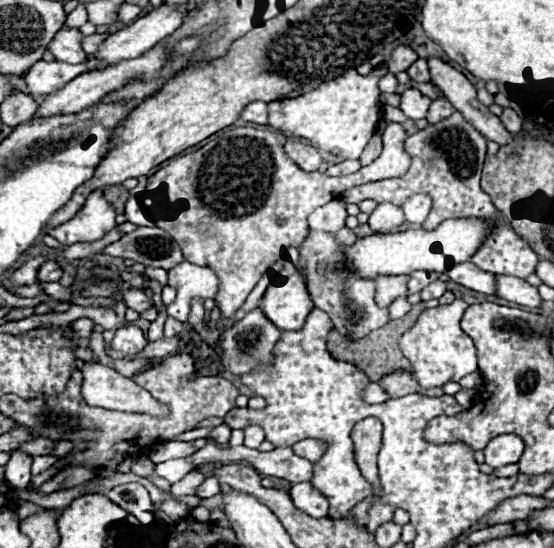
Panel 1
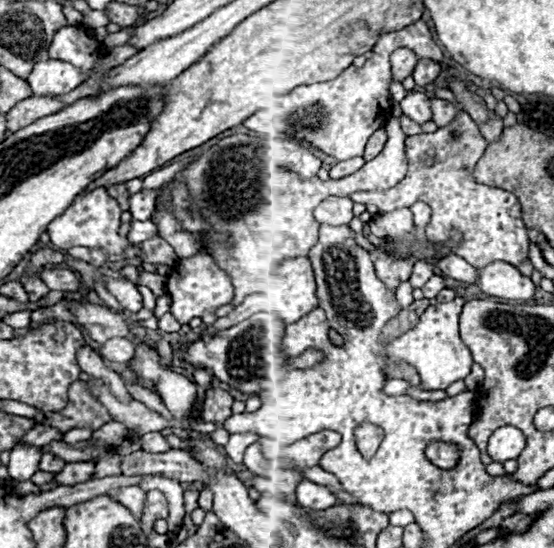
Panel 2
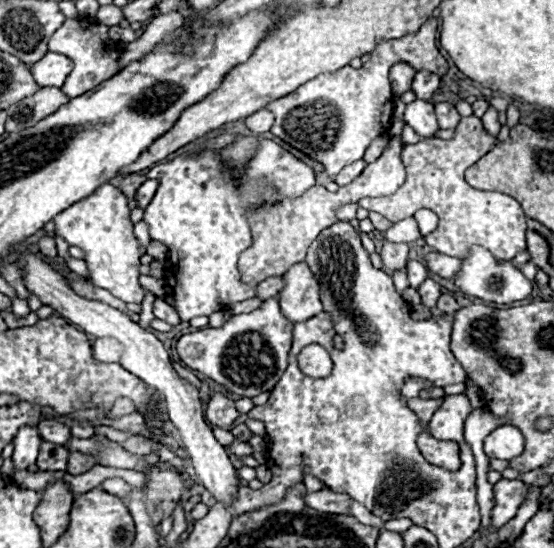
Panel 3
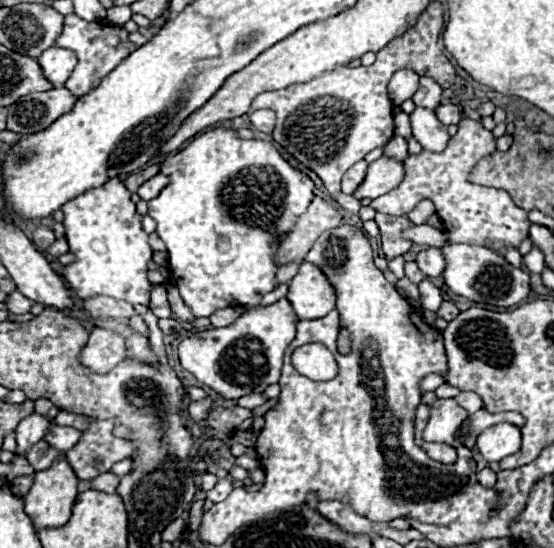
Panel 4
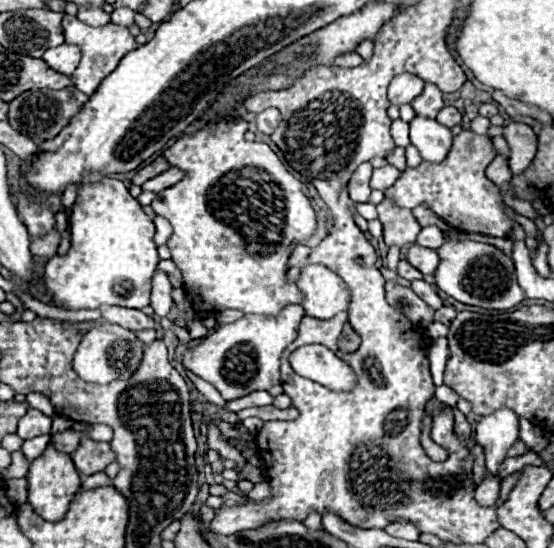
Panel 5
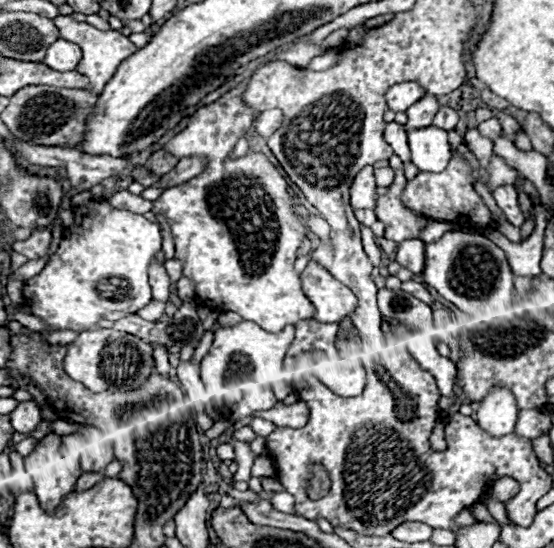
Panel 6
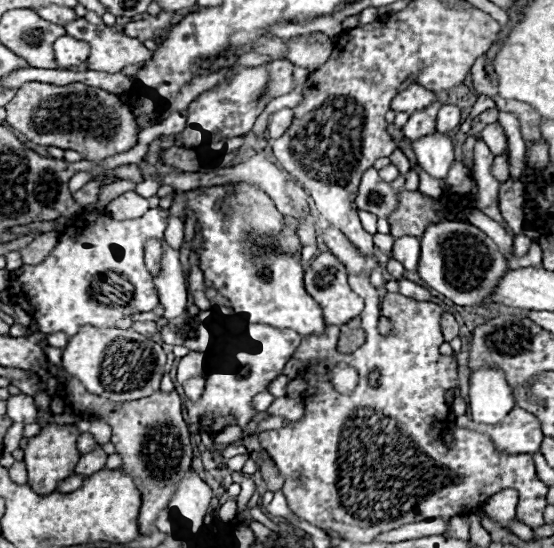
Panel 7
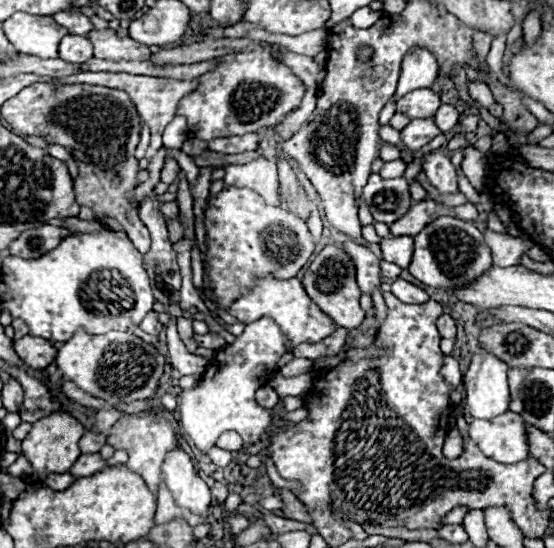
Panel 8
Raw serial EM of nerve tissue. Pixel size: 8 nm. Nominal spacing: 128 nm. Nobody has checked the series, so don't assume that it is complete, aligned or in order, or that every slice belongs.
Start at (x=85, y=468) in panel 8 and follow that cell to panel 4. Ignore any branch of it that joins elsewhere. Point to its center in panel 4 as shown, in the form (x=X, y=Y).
(x=94, y=456)

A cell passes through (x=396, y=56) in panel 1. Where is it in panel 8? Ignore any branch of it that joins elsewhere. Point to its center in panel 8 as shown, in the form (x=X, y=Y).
(x=423, y=103)

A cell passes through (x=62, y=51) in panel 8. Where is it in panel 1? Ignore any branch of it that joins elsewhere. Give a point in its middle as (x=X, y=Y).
(x=44, y=77)

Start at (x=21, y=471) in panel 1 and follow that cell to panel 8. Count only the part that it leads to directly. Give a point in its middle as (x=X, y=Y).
(x=13, y=396)

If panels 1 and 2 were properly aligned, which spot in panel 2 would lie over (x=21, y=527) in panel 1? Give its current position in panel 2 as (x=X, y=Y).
(x=21, y=531)

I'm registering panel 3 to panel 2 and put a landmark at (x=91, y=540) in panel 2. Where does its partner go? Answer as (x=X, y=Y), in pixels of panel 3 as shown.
(x=91, y=536)

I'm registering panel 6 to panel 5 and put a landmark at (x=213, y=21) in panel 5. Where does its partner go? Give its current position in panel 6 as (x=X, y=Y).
(x=210, y=22)

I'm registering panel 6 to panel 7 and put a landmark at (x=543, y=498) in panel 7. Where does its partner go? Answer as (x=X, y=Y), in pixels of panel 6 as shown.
(x=546, y=497)

